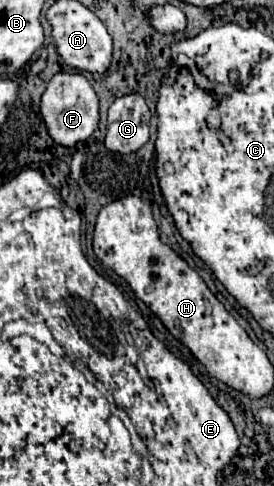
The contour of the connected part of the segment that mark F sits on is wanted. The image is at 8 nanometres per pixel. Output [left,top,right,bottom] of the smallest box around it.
[41,74,99,146]

